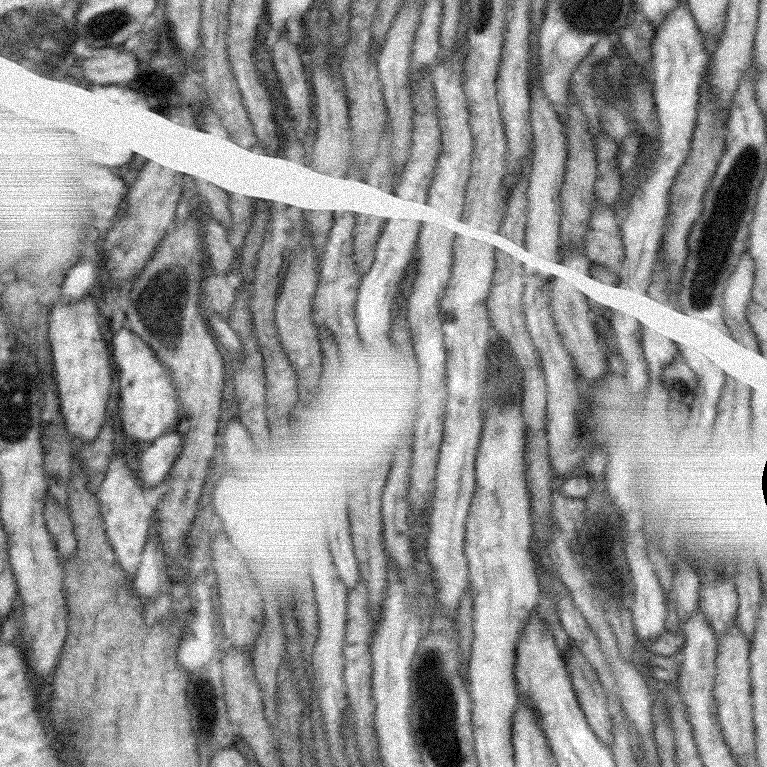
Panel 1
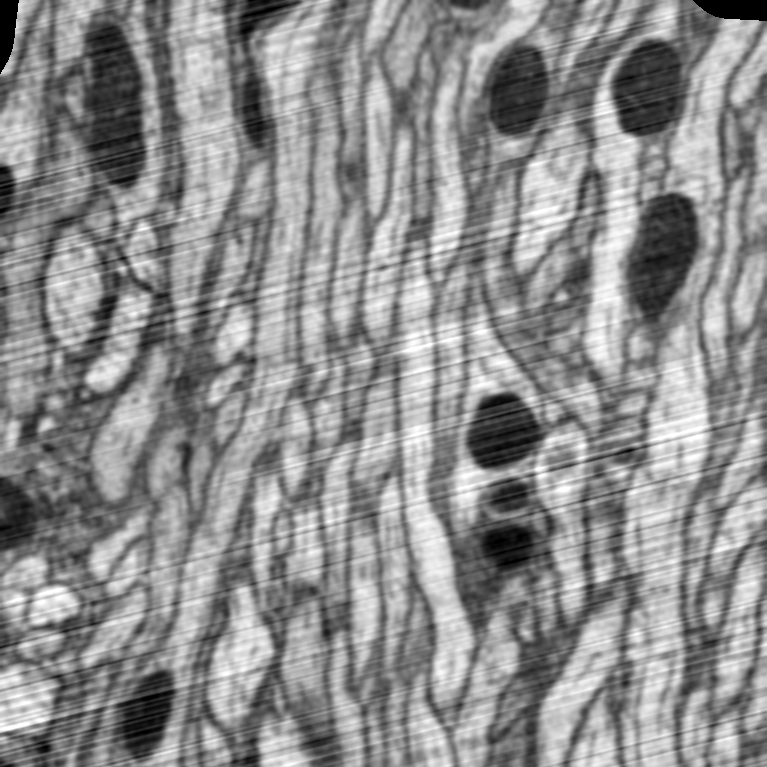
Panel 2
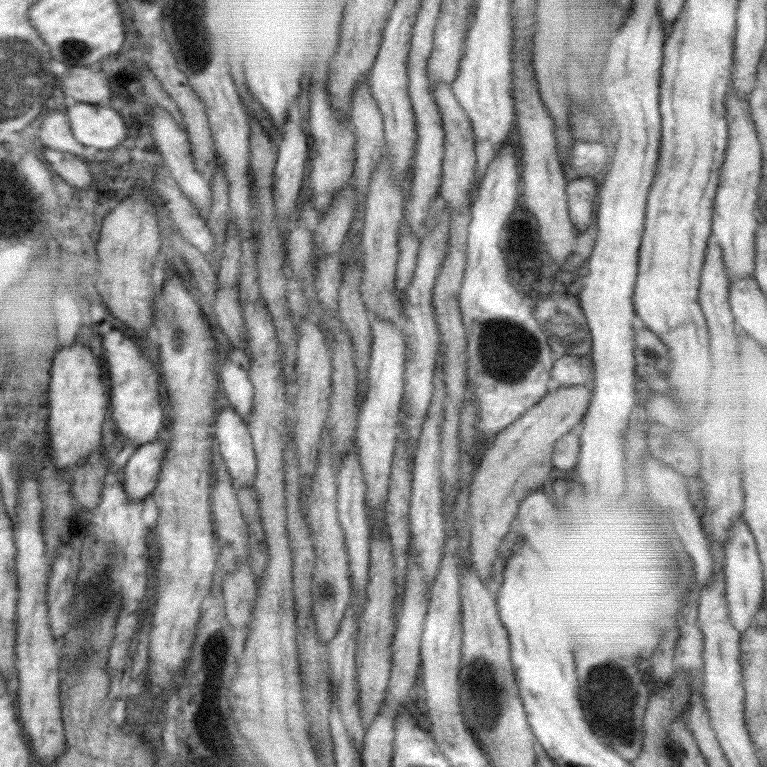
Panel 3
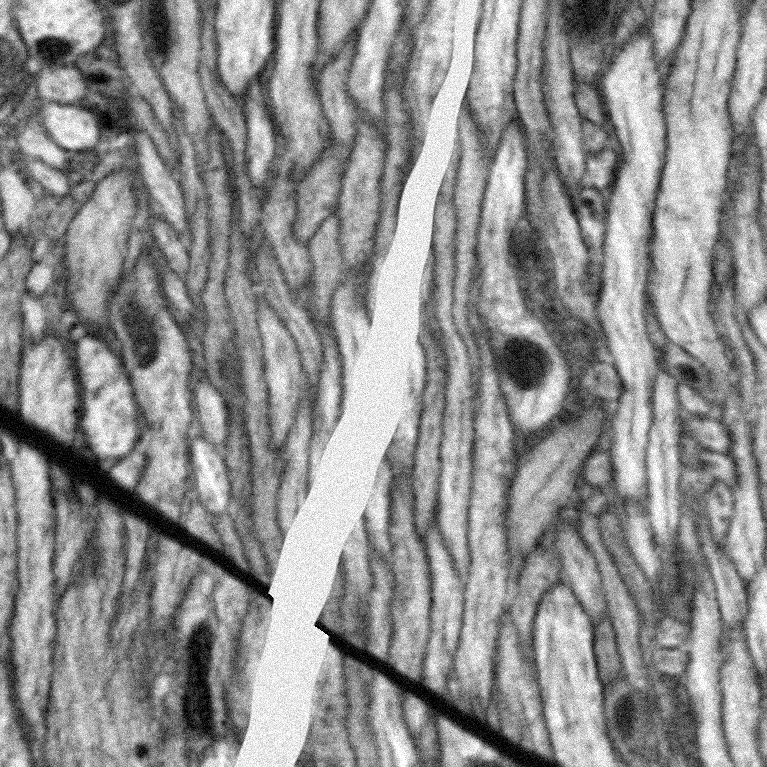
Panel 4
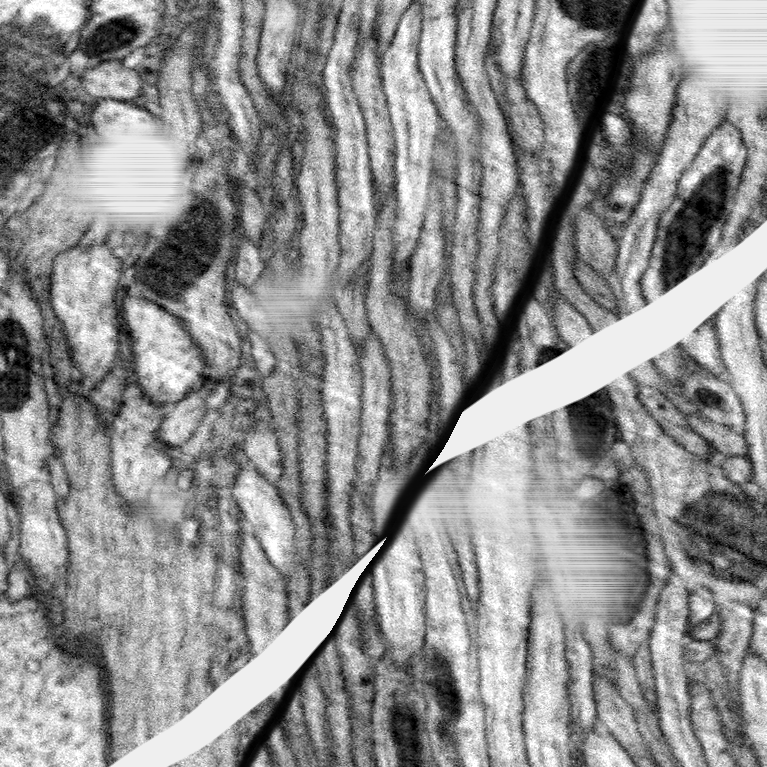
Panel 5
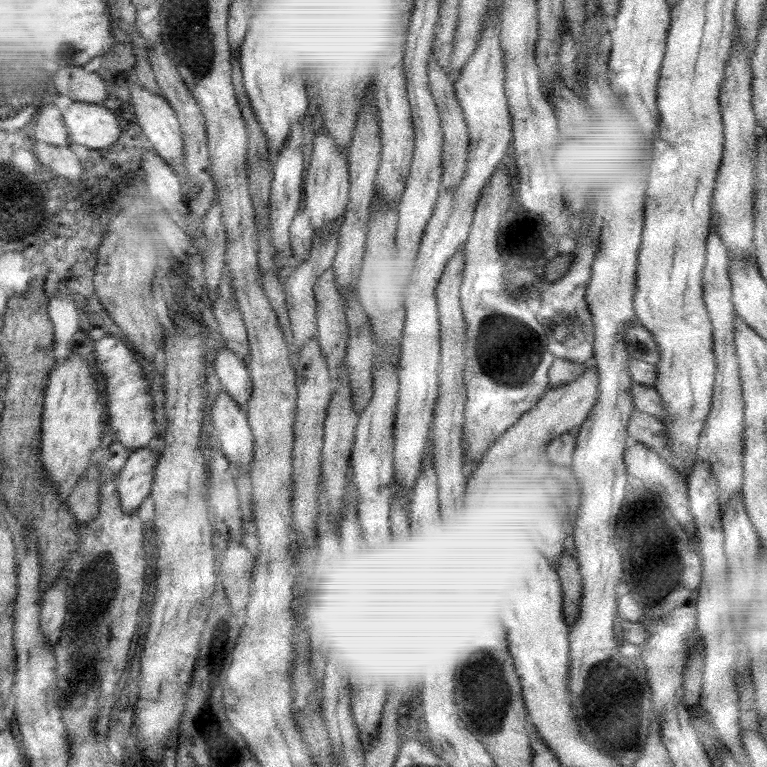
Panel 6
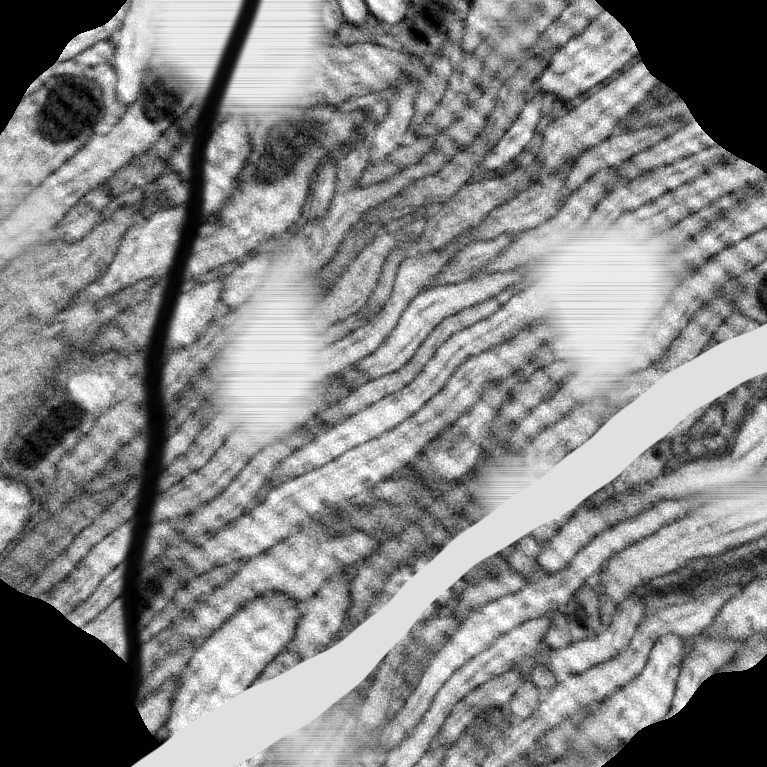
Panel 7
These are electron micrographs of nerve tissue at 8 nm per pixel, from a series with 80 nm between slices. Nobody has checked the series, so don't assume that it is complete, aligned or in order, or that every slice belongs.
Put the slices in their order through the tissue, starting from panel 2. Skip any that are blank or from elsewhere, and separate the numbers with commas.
2, 6, 3, 4, 7, 1, 5

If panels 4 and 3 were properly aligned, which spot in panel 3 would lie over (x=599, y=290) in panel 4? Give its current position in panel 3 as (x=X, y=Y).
(x=586, y=282)

